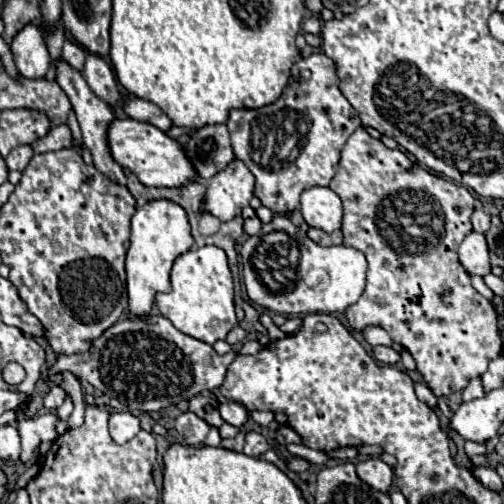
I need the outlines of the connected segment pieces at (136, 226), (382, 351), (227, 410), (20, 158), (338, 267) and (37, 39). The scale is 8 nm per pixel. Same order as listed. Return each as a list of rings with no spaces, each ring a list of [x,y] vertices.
[[[154,199],[138,207],[132,217],[132,237],[126,255],[126,283],[128,283],[128,307],[136,317],[146,317],[154,305],[158,291],[170,289],[170,269],[178,255],[194,247],[190,233],[188,213],[174,201]]]
[[[374,347],[374,357],[382,363],[388,363],[388,365],[394,365],[400,361],[400,353],[394,351],[392,347]]]
[[[236,401],[220,403],[220,415],[222,415],[222,419],[226,423],[230,423],[234,427],[242,427],[244,421],[248,419],[248,411],[240,403],[236,403]]]
[[[20,145],[18,149],[12,149],[12,151],[8,153],[6,165],[8,165],[10,171],[12,171],[12,169],[24,171],[24,167],[28,165],[28,161],[30,161],[32,155],[34,155],[34,153],[32,153],[32,147],[30,147],[30,145]]]
[[[274,217],[242,247],[242,273],[248,297],[282,315],[346,311],[364,291],[366,257],[346,245],[322,247],[288,219]]]
[[[24,25],[12,39],[12,55],[18,73],[28,79],[44,77],[50,69],[50,53],[46,49],[44,31],[38,25]]]

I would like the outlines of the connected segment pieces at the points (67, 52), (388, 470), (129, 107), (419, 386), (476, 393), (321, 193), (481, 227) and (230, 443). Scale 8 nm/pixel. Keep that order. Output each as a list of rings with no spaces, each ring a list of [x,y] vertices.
[[[66,39],[66,41],[64,41],[64,49],[62,49],[62,57],[64,57],[64,61],[68,61],[74,69],[82,71],[86,53],[84,53],[84,49],[82,49],[80,45],[76,45],[76,43],[72,43],[70,39]]]
[[[380,457],[360,459],[356,463],[356,473],[364,483],[368,483],[372,489],[378,489],[382,493],[388,493],[394,479],[392,467],[388,467]]]
[[[130,99],[124,103],[124,111],[128,113],[128,117],[136,119],[136,121],[146,121],[152,123],[154,127],[168,131],[172,127],[172,121],[166,117],[166,113],[160,111],[158,105],[144,101],[144,99]]]
[[[417,382],[415,383],[414,389],[418,399],[426,403],[430,408],[434,408],[438,405],[438,398],[426,384]]]
[[[476,377],[476,379],[472,379],[472,381],[468,383],[468,387],[464,389],[462,399],[464,399],[464,401],[470,401],[470,399],[476,399],[476,397],[482,397],[482,395],[484,395],[482,379],[480,379],[480,377]]]
[[[310,187],[302,191],[300,211],[310,227],[332,233],[342,227],[342,201],[330,187]]]
[[[476,209],[472,213],[472,225],[474,225],[476,233],[486,233],[490,229],[490,215],[482,209]]]
[[[240,431],[236,437],[232,437],[232,439],[222,439],[222,443],[220,443],[220,447],[224,447],[224,449],[232,449],[232,451],[242,451],[244,449],[244,431]]]

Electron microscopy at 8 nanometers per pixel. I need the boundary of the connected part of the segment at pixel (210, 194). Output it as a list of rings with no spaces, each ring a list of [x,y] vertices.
[[[234,159],[224,171],[216,173],[210,179],[202,211],[220,217],[222,221],[230,221],[232,217],[240,215],[252,197],[254,175],[242,161]]]

